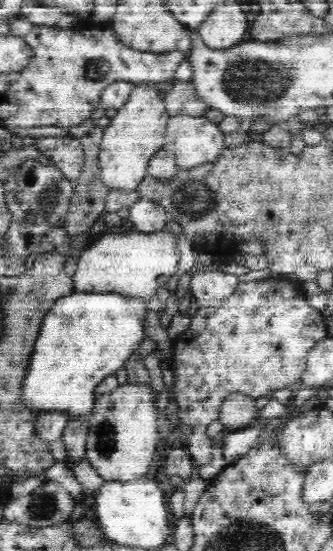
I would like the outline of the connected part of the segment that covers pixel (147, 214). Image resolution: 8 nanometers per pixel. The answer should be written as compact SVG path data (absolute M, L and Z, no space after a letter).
M140 198L125 214L129 215L136 231L146 234L164 232L168 217L164 206L147 198Z

